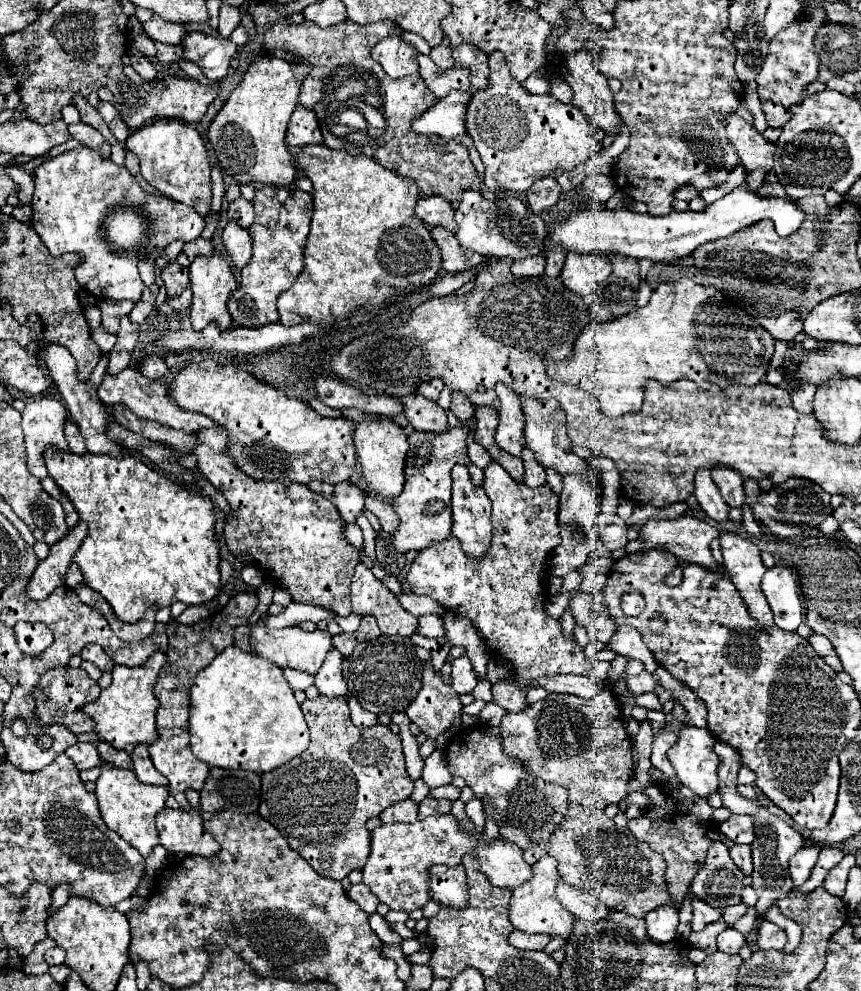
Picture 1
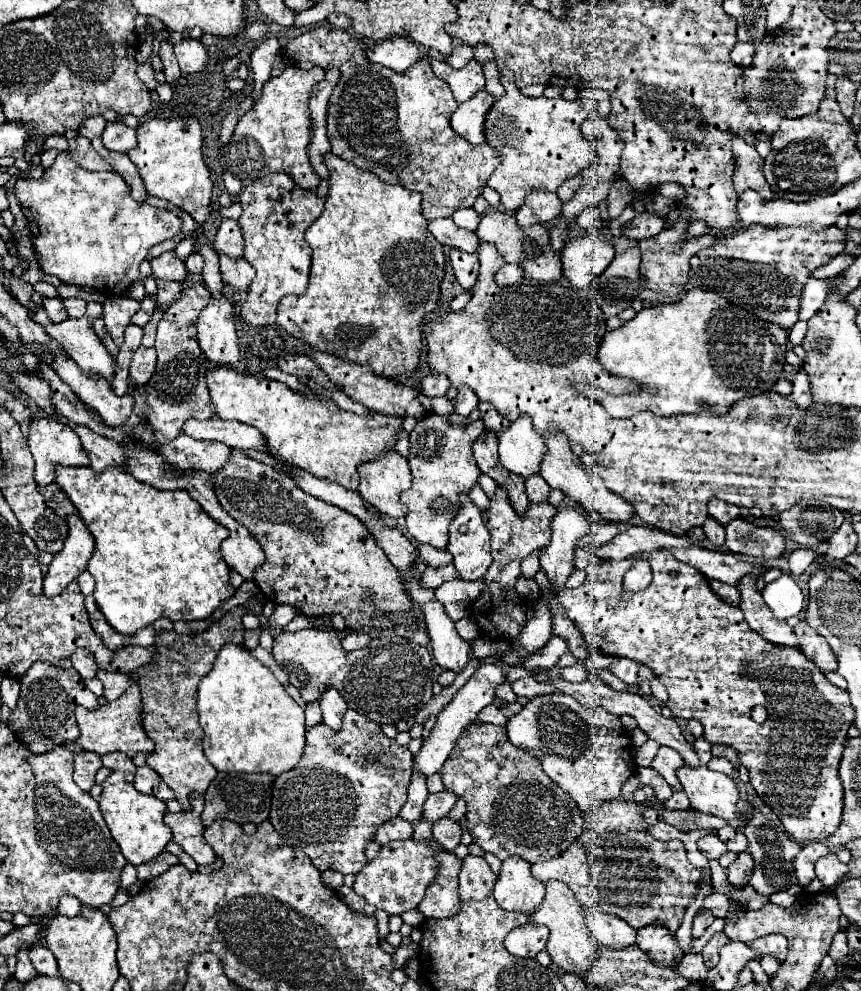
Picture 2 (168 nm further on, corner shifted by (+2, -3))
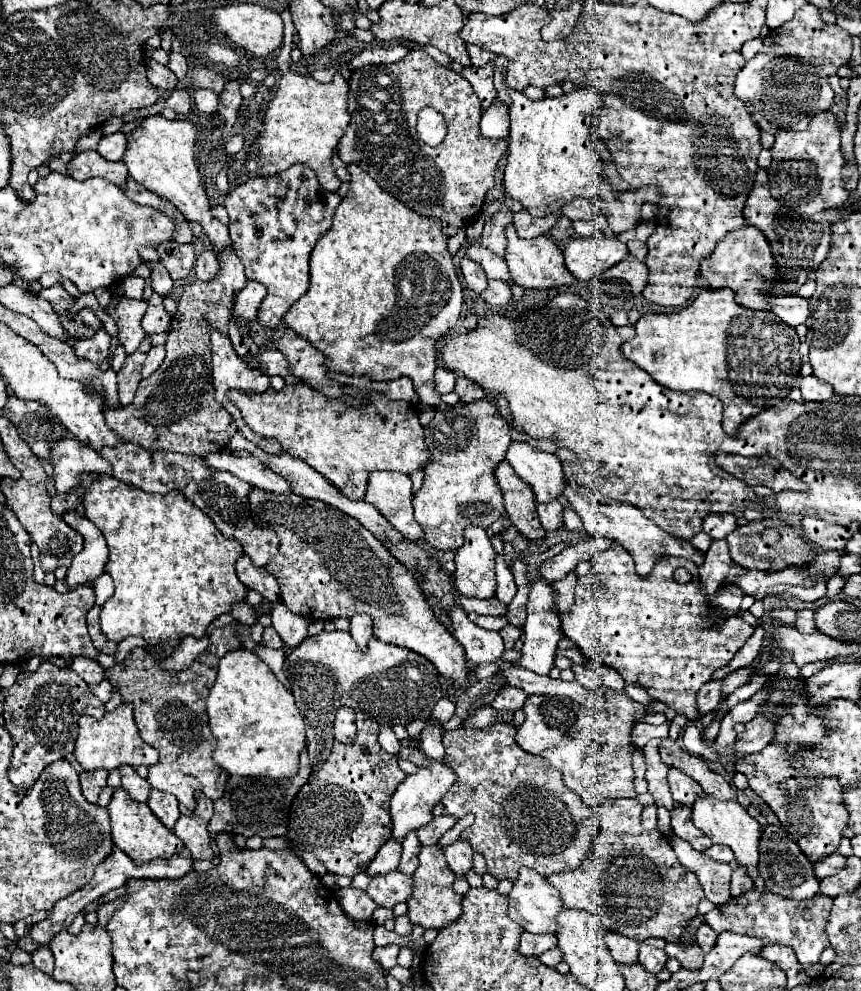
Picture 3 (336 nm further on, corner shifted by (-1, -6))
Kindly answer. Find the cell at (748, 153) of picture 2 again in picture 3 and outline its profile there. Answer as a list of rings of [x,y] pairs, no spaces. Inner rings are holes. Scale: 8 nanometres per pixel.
[[[759,167],[757,179],[753,185],[751,195],[747,197],[747,205],[743,207],[743,217],[747,223],[759,227],[763,235],[769,239],[769,245],[773,249],[779,277],[785,281],[795,281],[799,285],[807,283],[807,271],[813,267],[819,267],[823,263],[823,257],[827,257],[827,249],[831,249],[831,223],[827,223],[823,213],[817,215],[801,215],[793,209],[783,207],[777,199],[769,193],[767,183],[767,171]]]

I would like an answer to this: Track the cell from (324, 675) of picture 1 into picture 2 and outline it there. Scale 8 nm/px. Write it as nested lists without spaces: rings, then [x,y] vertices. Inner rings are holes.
[[[326,690],[322,694],[322,700],[320,700],[320,708],[322,708],[322,722],[326,726],[330,726],[332,730],[340,730],[342,728],[342,718],[344,718],[344,712],[348,710],[346,702],[342,700],[342,696],[338,694],[338,690]]]

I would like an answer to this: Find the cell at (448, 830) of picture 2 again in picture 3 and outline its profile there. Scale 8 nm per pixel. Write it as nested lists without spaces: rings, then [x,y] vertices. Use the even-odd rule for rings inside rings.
[[[461,837],[457,841],[453,841],[451,845],[443,847],[443,855],[455,875],[465,875],[473,867],[473,861],[471,861],[473,849]]]

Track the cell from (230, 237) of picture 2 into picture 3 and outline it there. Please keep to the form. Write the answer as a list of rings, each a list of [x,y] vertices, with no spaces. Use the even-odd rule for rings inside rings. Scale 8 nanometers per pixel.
[[[223,249],[223,253],[217,253],[219,261],[219,273],[211,281],[195,281],[185,287],[177,313],[171,319],[171,329],[167,331],[167,355],[159,369],[143,379],[139,383],[135,401],[121,409],[105,409],[105,423],[107,427],[119,435],[119,439],[137,443],[147,451],[175,451],[175,453],[187,453],[187,455],[207,455],[211,451],[227,449],[227,441],[237,431],[233,417],[227,413],[223,405],[215,401],[213,385],[211,385],[211,341],[209,341],[209,325],[217,327],[227,335],[227,323],[233,313],[233,295],[245,285],[247,277],[243,273],[243,263],[233,253],[233,249]]]

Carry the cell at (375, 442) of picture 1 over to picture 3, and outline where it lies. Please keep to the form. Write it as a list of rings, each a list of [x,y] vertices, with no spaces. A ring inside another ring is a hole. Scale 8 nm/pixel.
[[[375,471],[367,481],[365,501],[371,503],[405,539],[423,539],[423,529],[413,517],[411,479],[397,471]]]

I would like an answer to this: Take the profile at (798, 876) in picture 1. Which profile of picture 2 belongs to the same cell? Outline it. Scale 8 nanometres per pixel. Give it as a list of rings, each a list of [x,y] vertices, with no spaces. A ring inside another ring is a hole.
[[[810,842],[808,846],[804,846],[804,850],[796,856],[796,876],[800,880],[802,886],[808,886],[816,874],[814,874],[814,864],[818,858],[830,854],[830,848],[822,842]]]

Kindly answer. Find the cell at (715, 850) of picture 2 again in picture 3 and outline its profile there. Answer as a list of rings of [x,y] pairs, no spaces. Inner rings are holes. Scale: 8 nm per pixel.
[[[675,807],[671,811],[671,827],[673,827],[675,835],[679,835],[681,839],[689,841],[701,853],[705,849],[709,849],[711,839],[707,835],[703,835],[703,831],[693,825],[693,821],[691,821],[691,809],[689,807]]]

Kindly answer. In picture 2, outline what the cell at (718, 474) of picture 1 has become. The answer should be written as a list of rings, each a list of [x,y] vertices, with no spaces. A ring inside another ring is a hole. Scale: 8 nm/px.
[[[710,500],[708,502],[708,516],[718,520],[722,526],[726,526],[730,520],[740,516],[740,510],[732,504],[726,504],[726,502],[720,502],[720,500]]]

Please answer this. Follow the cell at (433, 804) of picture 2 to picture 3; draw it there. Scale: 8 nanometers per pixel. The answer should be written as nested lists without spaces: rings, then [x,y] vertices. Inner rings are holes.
[[[441,815],[441,817],[433,817],[433,821],[429,821],[423,829],[417,831],[417,837],[423,845],[437,845],[437,841],[441,839],[441,835],[445,831],[449,831],[453,825],[457,823],[455,815]]]

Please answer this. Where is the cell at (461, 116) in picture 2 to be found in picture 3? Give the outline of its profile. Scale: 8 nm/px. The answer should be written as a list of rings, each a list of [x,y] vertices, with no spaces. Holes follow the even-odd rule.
[[[495,99],[483,113],[479,121],[479,133],[483,139],[505,139],[509,133],[509,113],[503,101]]]

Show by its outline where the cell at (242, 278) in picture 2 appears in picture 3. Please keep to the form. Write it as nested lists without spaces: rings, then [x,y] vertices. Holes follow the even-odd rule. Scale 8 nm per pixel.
[[[247,281],[247,285],[241,289],[241,293],[235,293],[233,315],[243,317],[245,321],[253,321],[265,293],[267,291],[259,281]]]

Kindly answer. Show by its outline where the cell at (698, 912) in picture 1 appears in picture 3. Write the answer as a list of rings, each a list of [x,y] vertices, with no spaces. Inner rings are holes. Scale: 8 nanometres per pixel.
[[[703,923],[703,925],[699,925],[699,929],[697,929],[695,937],[697,937],[697,943],[701,945],[701,949],[707,953],[707,951],[713,947],[713,943],[715,943],[717,933],[715,933],[707,923]]]

